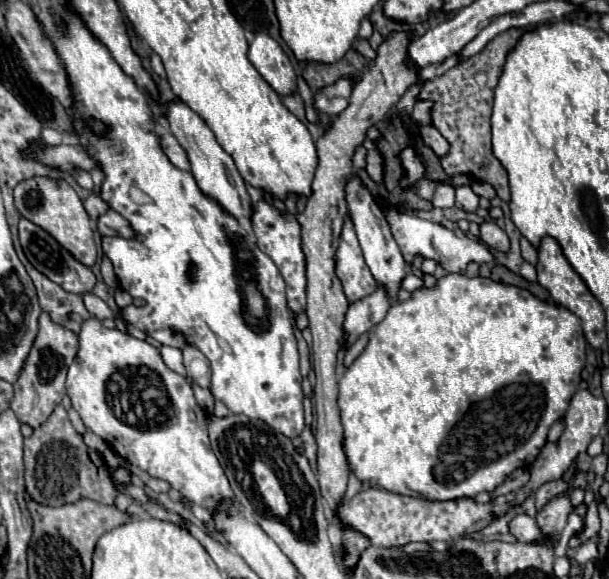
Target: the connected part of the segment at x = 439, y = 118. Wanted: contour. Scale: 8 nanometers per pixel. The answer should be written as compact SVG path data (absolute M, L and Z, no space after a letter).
M532 26L528 28L510 28L502 34L498 34L496 38L492 38L484 50L480 50L478 54L474 54L472 58L456 64L454 68L450 68L448 72L444 72L442 76L438 78L432 78L428 82L424 82L424 88L420 90L418 94L418 100L430 100L432 102L432 126L448 140L450 144L450 150L446 156L440 158L440 164L444 168L446 174L454 176L454 174L466 174L474 180L480 180L480 182L486 182L490 184L496 194L508 202L510 200L510 190L508 190L508 176L504 172L504 168L500 166L500 162L494 158L492 154L492 142L490 142L490 112L492 112L492 96L494 96L494 86L498 82L498 76L502 72L502 66L504 66L504 60L506 60L506 54L514 48L514 44L518 42L518 38L522 36L524 30L530 30Z

